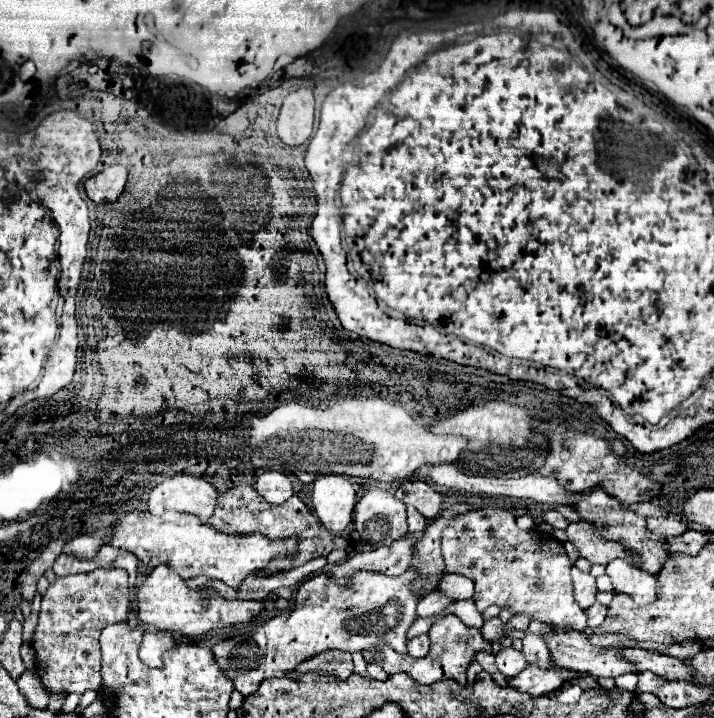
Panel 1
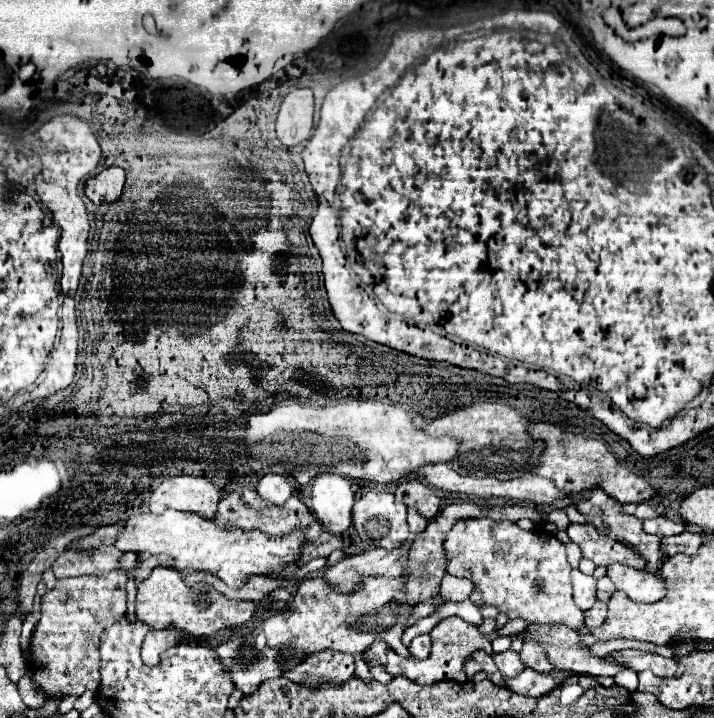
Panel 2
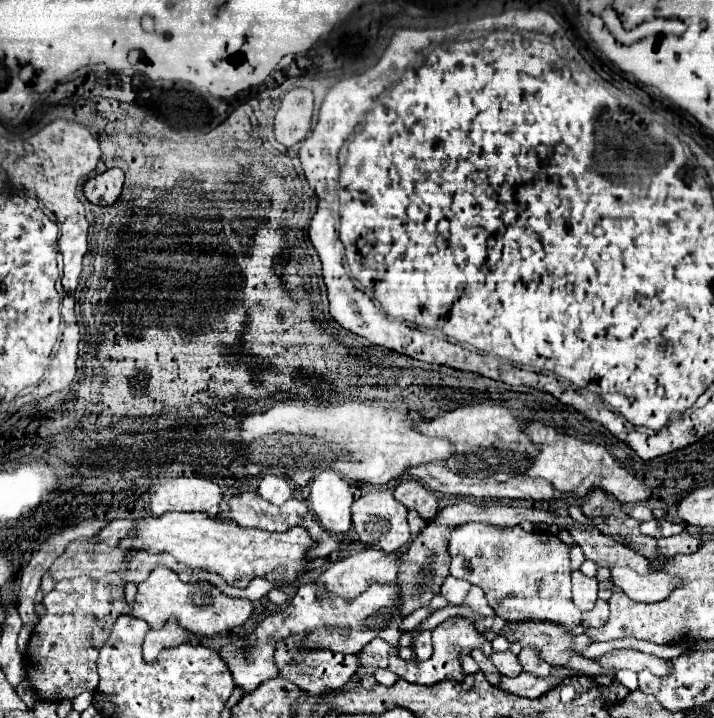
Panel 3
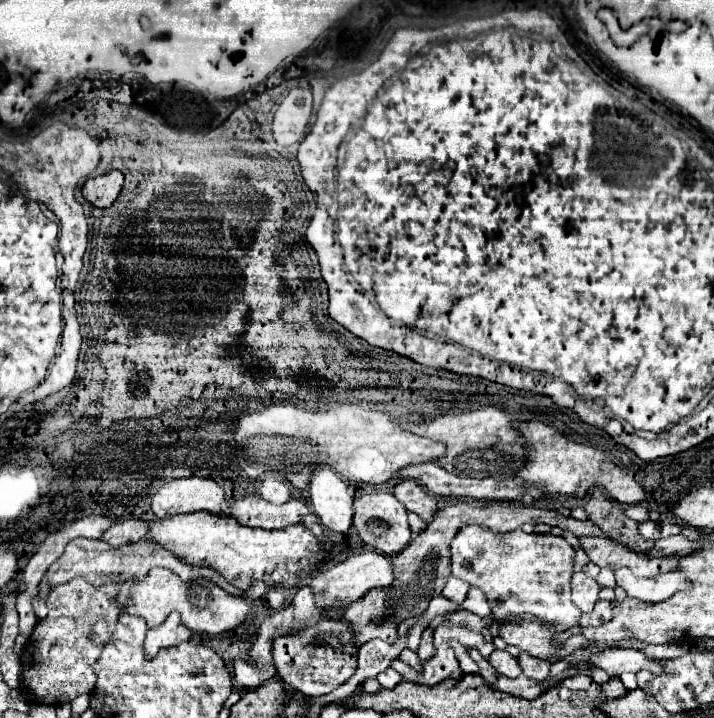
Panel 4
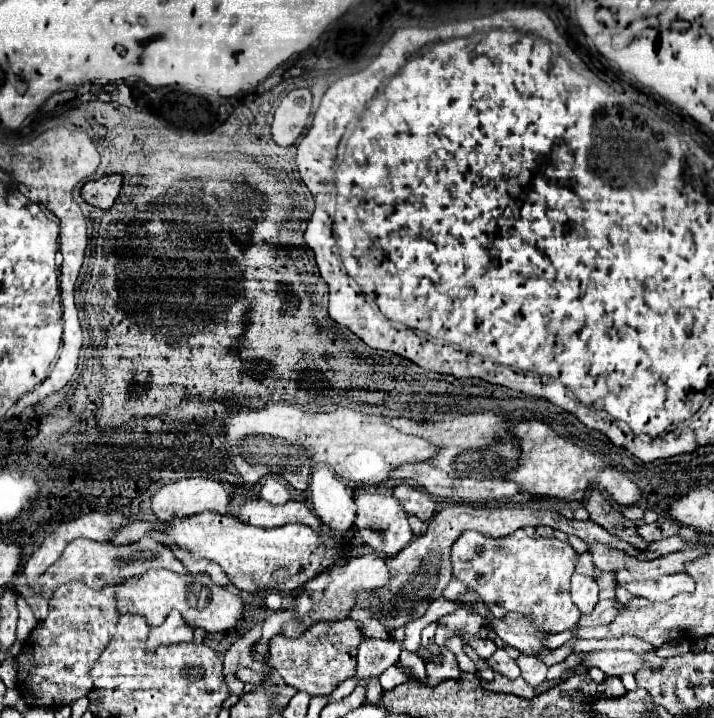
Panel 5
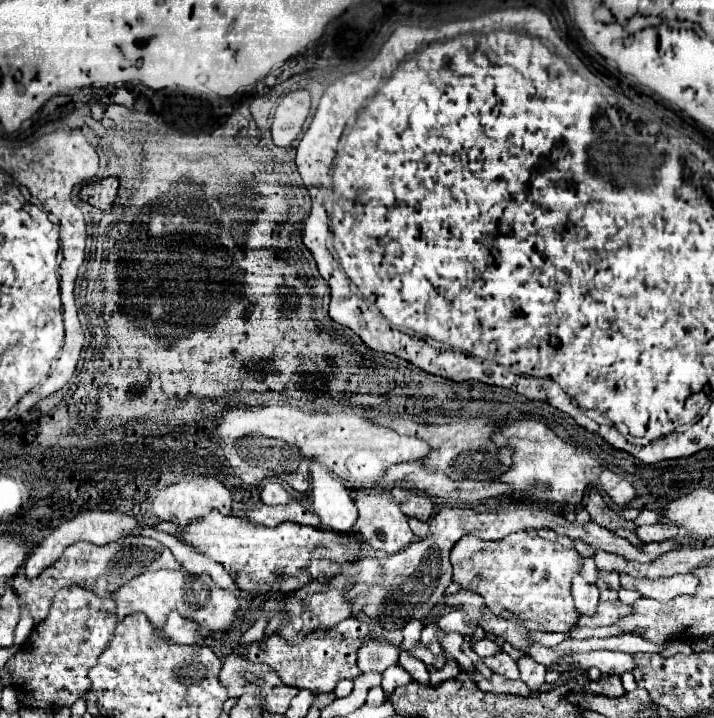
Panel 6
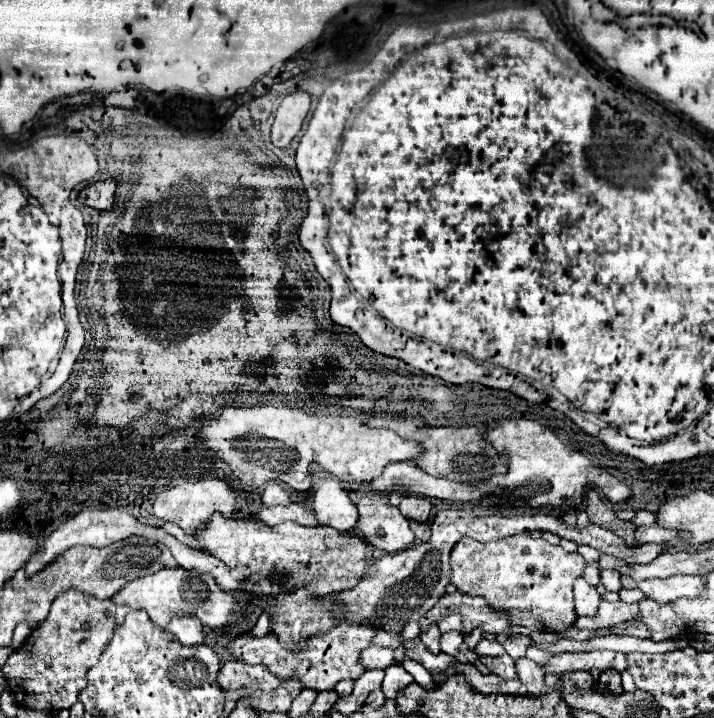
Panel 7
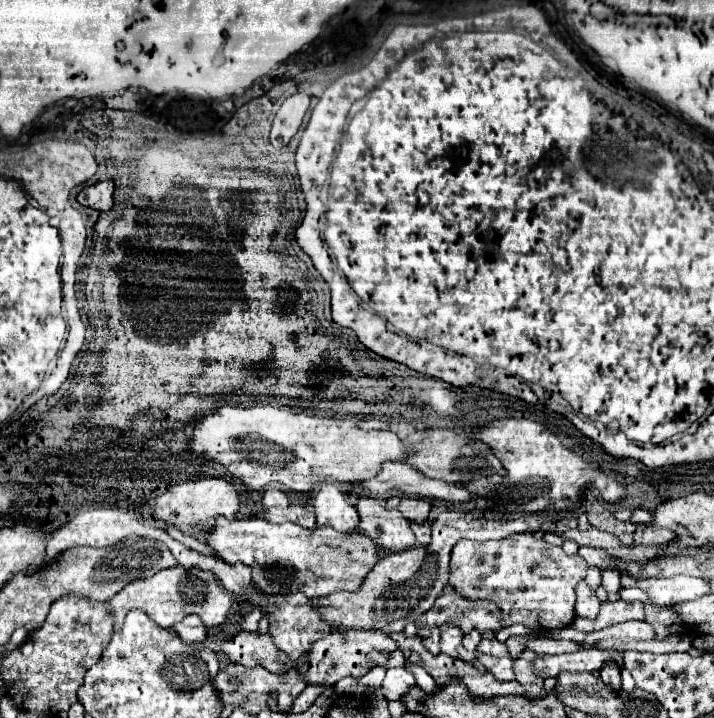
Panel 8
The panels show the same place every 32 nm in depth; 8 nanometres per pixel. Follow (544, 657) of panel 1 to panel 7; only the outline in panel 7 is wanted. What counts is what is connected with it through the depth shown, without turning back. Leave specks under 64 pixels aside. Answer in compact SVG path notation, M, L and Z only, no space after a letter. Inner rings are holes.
M518 658L516 660L516 670L518 670L520 682L524 682L524 686L528 688L528 694L530 696L540 696L542 688L544 688L544 670L528 658Z

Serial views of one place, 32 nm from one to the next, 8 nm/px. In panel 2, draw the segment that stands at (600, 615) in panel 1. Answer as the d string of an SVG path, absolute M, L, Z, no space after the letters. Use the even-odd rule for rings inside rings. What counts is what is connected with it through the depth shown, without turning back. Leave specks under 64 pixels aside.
M598 600L590 610L584 612L584 616L586 616L586 626L588 626L588 628L600 626L600 624L606 620L606 604Z

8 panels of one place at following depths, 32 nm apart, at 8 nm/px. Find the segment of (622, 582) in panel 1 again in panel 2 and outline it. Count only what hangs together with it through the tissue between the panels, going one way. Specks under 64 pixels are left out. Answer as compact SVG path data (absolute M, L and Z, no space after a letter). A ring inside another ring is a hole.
M614 562L608 566L608 576L616 590L628 594L638 604L648 604L664 596L664 582L660 572L640 572L632 566Z

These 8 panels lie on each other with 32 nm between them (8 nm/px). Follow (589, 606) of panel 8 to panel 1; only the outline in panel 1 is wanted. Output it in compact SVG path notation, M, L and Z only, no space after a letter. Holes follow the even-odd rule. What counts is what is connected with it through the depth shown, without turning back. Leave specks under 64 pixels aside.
M576 566L572 568L572 582L574 582L574 598L576 602L586 610L596 602L596 582L592 574L586 574L578 570Z

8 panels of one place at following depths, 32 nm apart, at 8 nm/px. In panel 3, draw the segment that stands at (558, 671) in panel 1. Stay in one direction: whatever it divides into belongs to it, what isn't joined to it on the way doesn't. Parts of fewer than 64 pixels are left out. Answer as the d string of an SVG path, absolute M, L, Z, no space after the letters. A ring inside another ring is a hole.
M522 672L516 678L502 676L500 688L508 690L512 694L518 694L518 696L526 696L526 698L540 698L542 694L546 694L548 690L552 690L558 684L560 684L560 678L556 678L556 676L540 678L540 676L532 676L530 672Z

